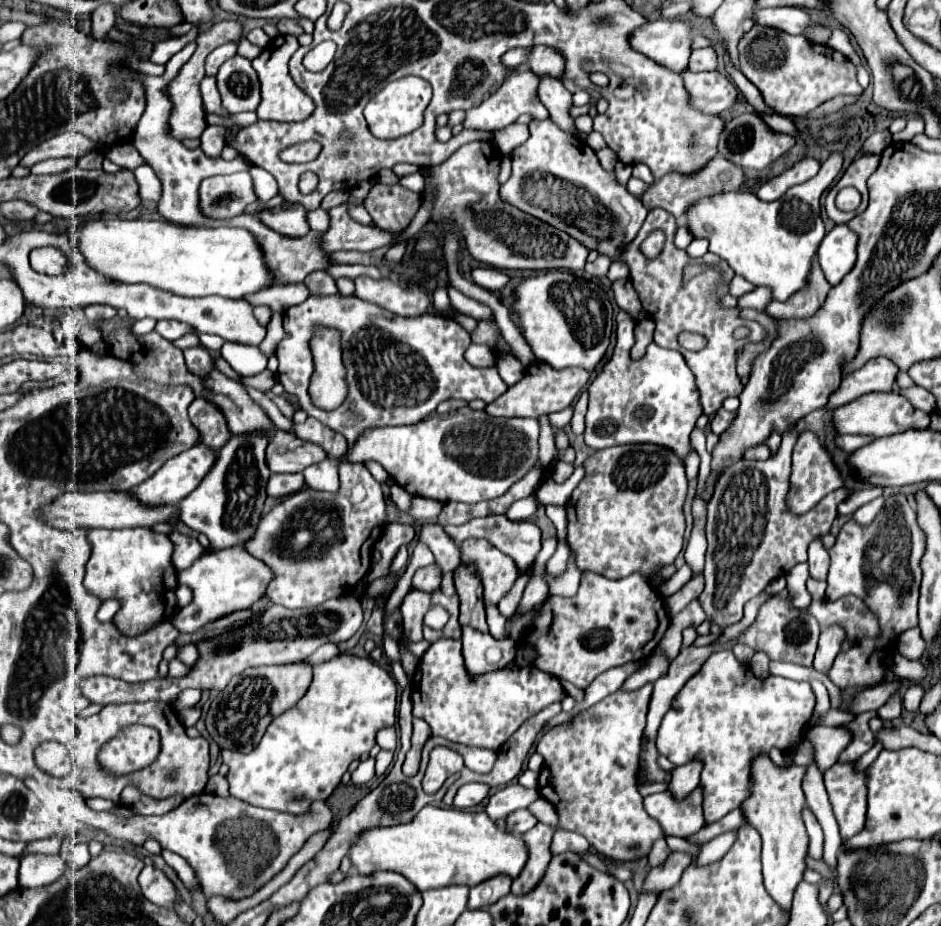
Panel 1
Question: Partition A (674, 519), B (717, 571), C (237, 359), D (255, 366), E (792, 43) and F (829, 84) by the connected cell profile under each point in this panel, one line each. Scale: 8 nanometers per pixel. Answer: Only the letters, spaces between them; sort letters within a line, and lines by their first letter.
A
B
C D
E F

